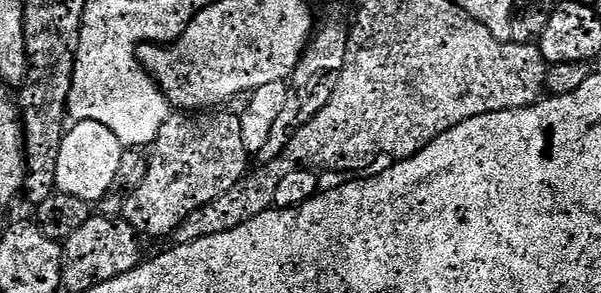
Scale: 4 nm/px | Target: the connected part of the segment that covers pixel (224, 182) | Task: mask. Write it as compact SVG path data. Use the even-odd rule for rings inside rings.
M207 109L202 113L171 113L153 142L155 158L139 188L123 203L121 217L140 236L174 236L176 229L191 213L209 205L221 193L248 174L249 152L242 137L242 121L229 109Z

